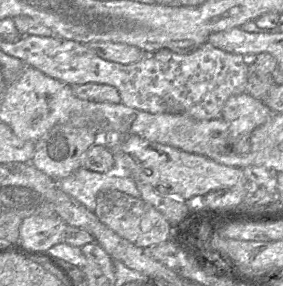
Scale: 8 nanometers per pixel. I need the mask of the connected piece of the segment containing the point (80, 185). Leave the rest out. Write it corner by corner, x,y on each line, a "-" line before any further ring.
81,166
71,175
57,181
57,187
92,212
95,211
98,195
105,190
118,190
140,198
135,181
127,175
118,173
116,169
98,173

